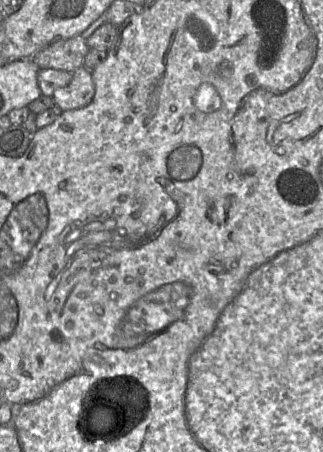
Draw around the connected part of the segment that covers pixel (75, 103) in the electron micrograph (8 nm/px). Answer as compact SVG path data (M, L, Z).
M80 66L72 73L72 80L67 86L57 88L54 91L52 98L54 103L59 106L62 111L82 108L92 101L95 92L92 72L93 71L88 71L85 67Z

